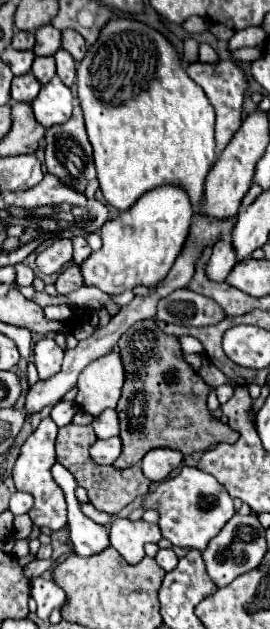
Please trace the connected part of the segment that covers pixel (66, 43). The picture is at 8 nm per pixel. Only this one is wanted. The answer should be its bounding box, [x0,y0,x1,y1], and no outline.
[62,29,88,61]

